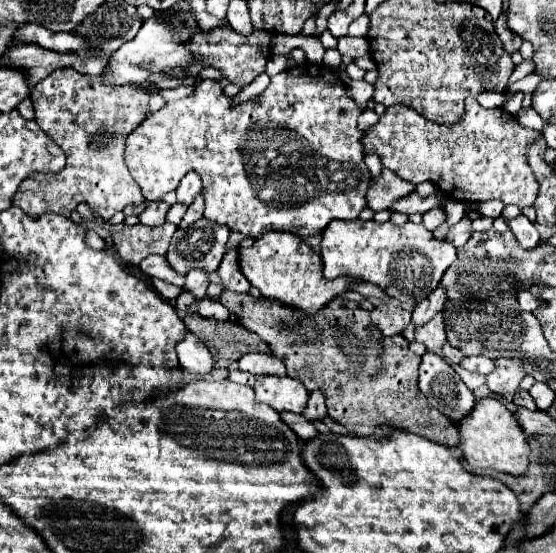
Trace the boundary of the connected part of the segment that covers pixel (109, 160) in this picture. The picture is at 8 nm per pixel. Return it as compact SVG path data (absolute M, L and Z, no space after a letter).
M56 68L48 78L32 88L30 98L34 102L38 126L62 148L66 154L66 166L56 174L30 174L16 190L16 206L20 206L32 218L42 216L44 212L56 212L68 218L78 204L86 202L94 214L108 220L128 204L146 202L140 186L132 184L132 176L124 164L124 142L128 134L142 122L148 108L150 90L130 84L118 88L104 86L102 76L86 76L72 68Z

